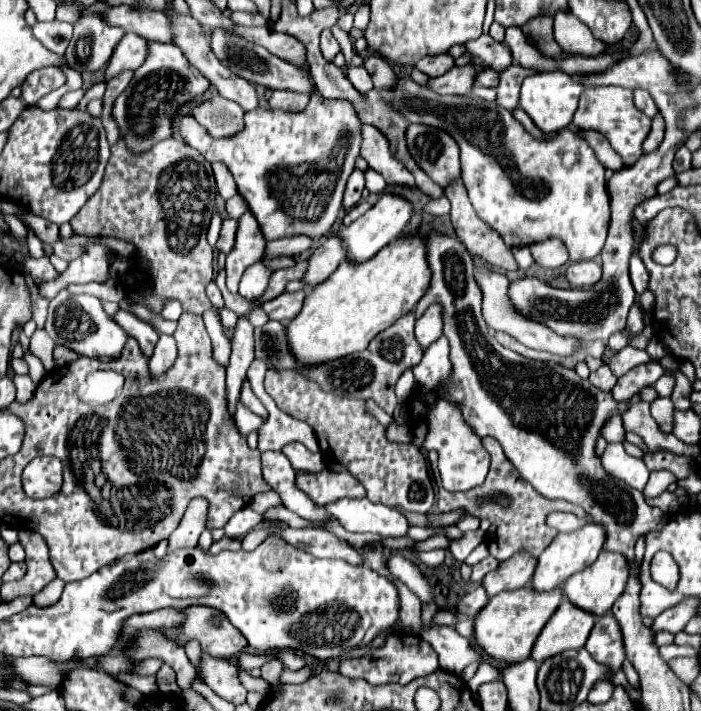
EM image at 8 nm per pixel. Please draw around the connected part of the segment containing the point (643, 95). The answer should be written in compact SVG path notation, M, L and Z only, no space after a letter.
M633 89L633 97L635 97L635 107L643 111L647 117L653 119L653 115L659 115L657 105L653 103L653 97L645 89Z

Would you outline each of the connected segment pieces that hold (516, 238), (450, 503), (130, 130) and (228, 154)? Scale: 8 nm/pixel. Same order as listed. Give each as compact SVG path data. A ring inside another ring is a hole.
M397 77L397 87L393 87L389 93L393 95L391 105L397 107L401 115L409 119L409 123L437 127L457 141L469 201L475 213L503 237L507 247L523 247L557 237L565 243L571 262L595 259L601 253L611 219L603 165L597 161L593 149L575 135L573 125L565 127L565 131L561 131L553 141L539 141L513 119L511 111L497 107L497 103L467 95L439 95L425 85L413 83L409 77Z
M485 437L483 447L491 455L491 469L489 469L489 475L487 475L485 483L475 487L475 489L461 491L461 493L451 493L451 491L439 489L437 507L439 507L439 511L451 511L451 509L457 509L457 507L465 507L469 515L487 518L490 521L490 527L487 531L488 535L486 535L486 544L489 551L491 551L491 555L497 561L505 561L517 551L529 551L533 557L539 557L547 549L547 545L553 541L553 537L557 535L557 531L553 531L551 527L545 525L545 517L551 511L571 511L577 517L587 517L587 513L581 507L575 507L575 503L569 503L569 501L563 501L563 499L555 499L555 501L545 499L541 493L537 493L533 487L529 487L529 483L525 483L519 477L517 469L505 457L501 445L493 437ZM499 493L507 493L511 497L513 502L509 507L501 507L498 501L493 499ZM479 499L487 499L486 506L479 507L477 505Z
M149 41L149 55L145 63L135 71L129 87L117 97L113 107L113 117L121 127L121 137L125 137L129 149L147 151L153 143L171 135L171 117L179 105L193 101L209 87L205 75L201 75L183 55L183 51L173 43Z
M315 93L307 109L299 113L263 107L249 111L243 131L219 139L201 127L193 115L181 115L179 135L209 163L227 165L265 239L297 233L319 239L343 207L343 189L359 155L361 121L349 101L323 99Z

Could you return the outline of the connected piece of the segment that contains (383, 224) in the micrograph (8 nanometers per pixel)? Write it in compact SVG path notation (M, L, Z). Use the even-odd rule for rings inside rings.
M383 193L381 199L357 221L353 221L349 227L341 229L341 239L347 245L347 259L355 261L355 263L363 263L367 259L371 259L379 249L383 249L387 243L391 243L393 239L397 239L401 235L401 231L405 229L405 223L409 223L413 215L413 207L411 203L395 193Z

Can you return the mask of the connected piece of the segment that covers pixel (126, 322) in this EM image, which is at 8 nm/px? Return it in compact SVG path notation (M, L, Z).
M119 311L113 319L125 329L125 333L129 337L135 337L139 341L141 351L143 351L145 357L151 357L153 355L153 347L155 347L155 343L159 339L159 333L149 323L137 319L135 315L131 315L127 311Z

